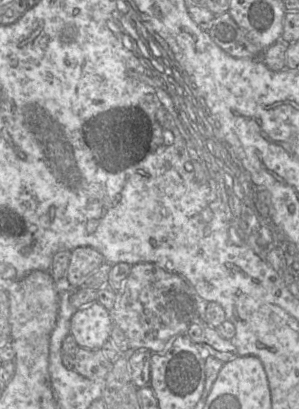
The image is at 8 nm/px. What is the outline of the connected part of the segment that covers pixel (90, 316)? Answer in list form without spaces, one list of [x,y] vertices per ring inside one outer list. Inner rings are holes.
[[[95,300],[74,311],[70,320],[70,334],[78,347],[101,349],[110,337],[113,324],[109,311]]]

